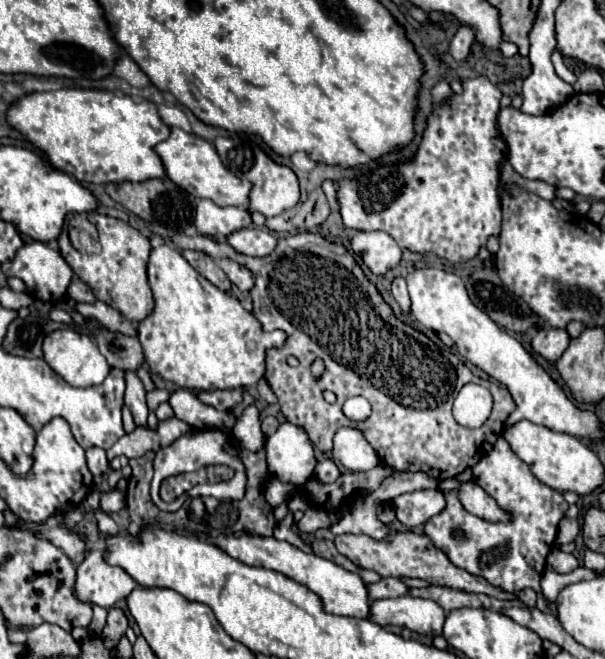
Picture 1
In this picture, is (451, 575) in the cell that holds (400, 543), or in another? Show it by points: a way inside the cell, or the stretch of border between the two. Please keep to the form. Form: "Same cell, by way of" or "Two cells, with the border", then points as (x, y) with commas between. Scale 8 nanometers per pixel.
Same cell, by way of (416, 555)

